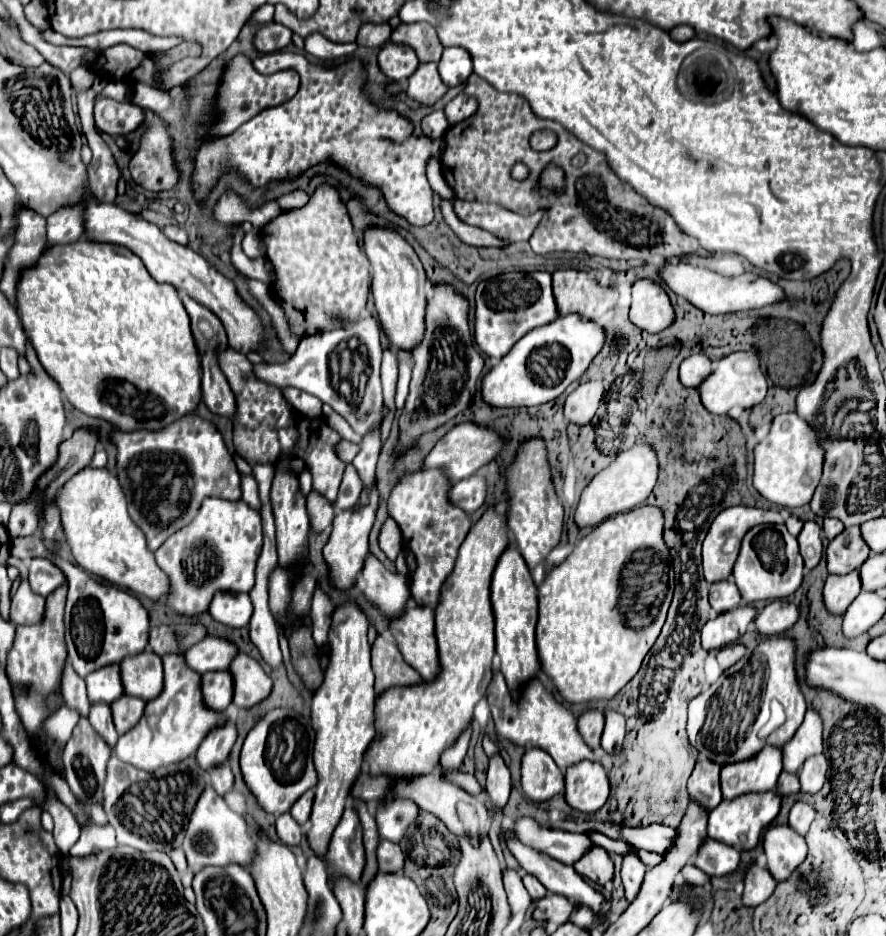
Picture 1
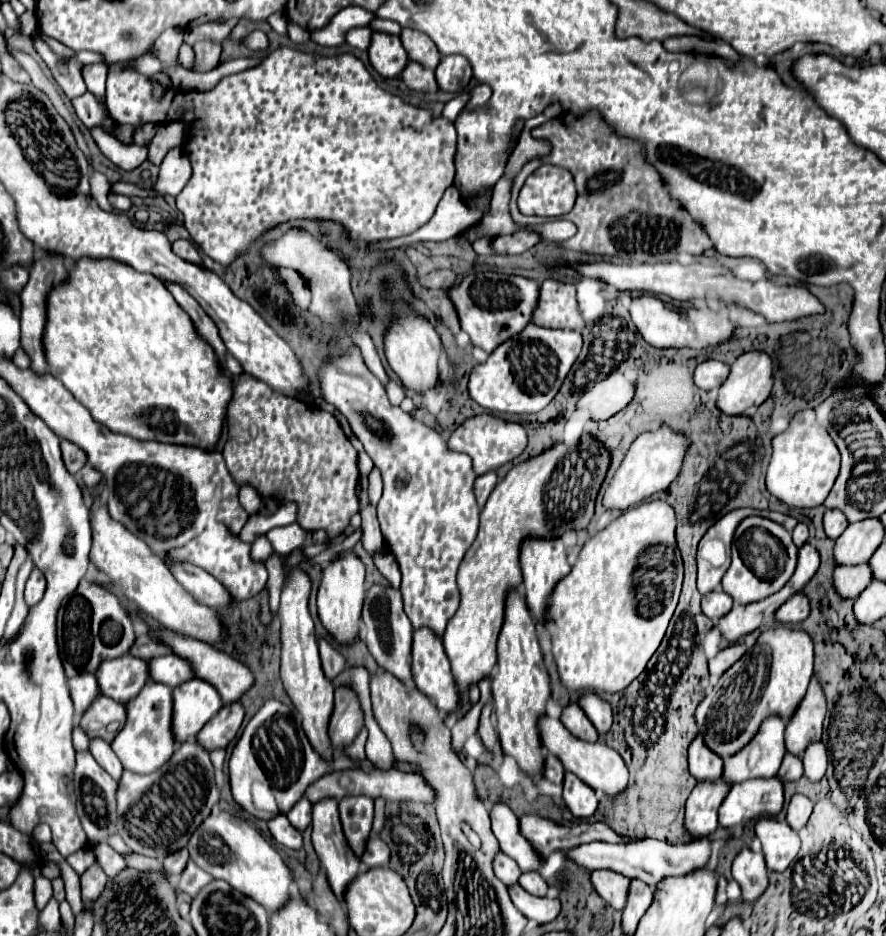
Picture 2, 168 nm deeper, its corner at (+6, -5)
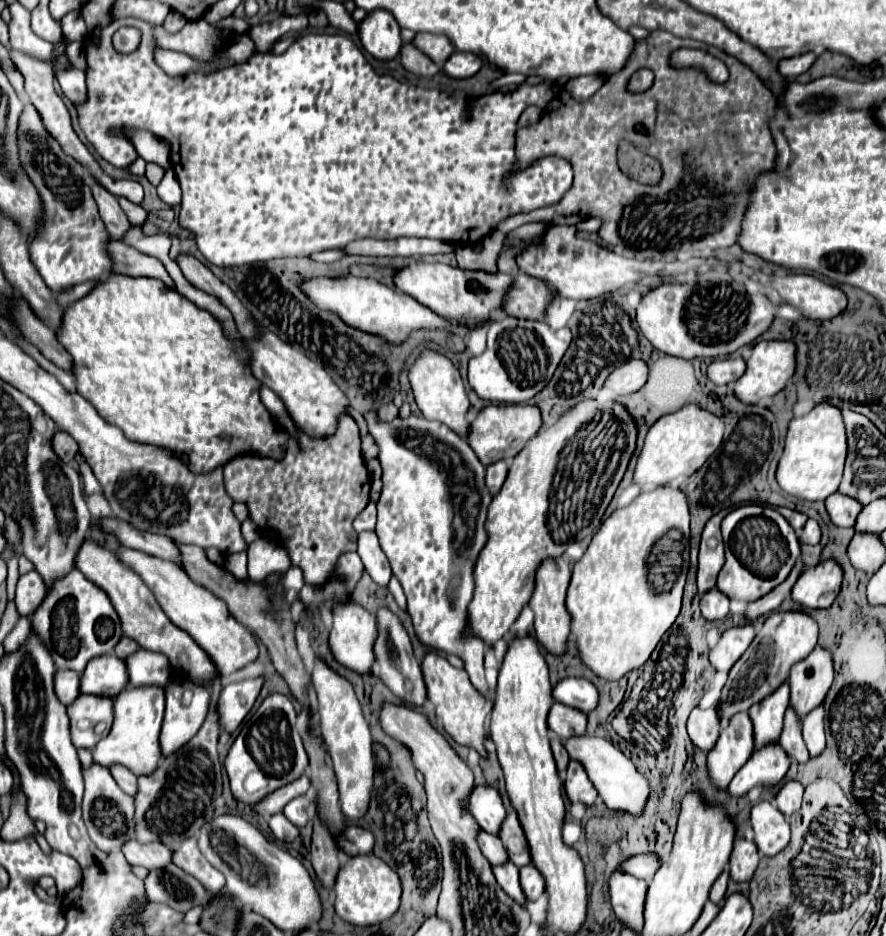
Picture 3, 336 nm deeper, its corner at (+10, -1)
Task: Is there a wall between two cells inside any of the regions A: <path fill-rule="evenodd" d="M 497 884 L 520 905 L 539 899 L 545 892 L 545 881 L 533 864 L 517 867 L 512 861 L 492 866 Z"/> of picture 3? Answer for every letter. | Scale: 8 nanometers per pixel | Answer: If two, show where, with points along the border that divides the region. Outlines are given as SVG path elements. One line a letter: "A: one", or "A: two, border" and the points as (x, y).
A: two, border (520, 867), (519, 884), (526, 901)

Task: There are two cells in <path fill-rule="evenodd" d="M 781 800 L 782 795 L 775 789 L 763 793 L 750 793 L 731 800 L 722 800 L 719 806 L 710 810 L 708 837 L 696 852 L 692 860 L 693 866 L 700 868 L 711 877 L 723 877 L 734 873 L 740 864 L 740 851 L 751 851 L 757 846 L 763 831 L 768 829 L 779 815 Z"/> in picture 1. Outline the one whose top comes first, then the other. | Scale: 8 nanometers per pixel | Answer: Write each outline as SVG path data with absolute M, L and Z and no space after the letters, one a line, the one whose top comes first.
M775 789L768 792L755 792L742 795L738 798L720 802L719 806L710 810L708 817L708 837L719 840L720 843L729 844L732 848L741 850L754 849L763 831L770 827L771 823L779 815L782 795Z
M709 837L700 845L699 851L696 852L692 860L693 866L700 868L711 877L723 877L734 873L739 862L739 849Z

